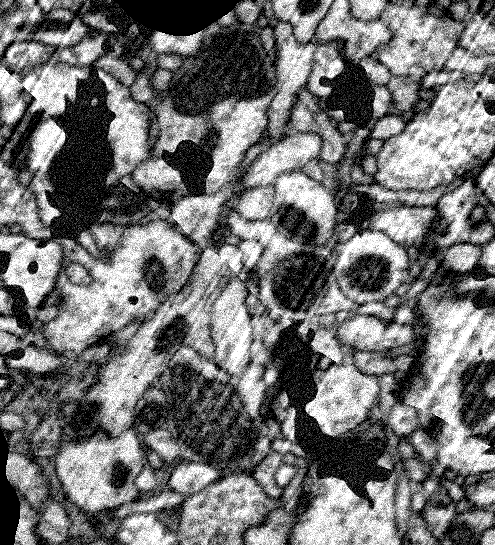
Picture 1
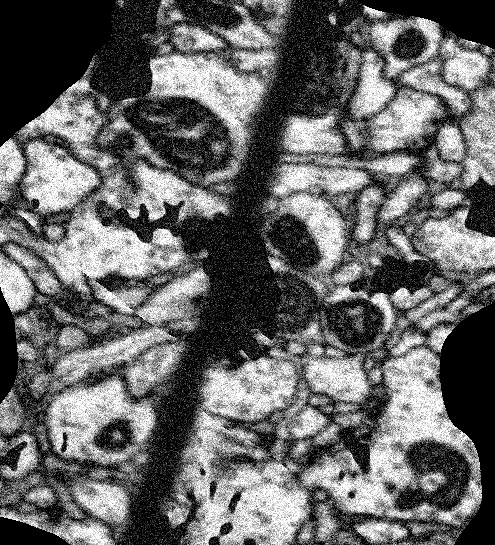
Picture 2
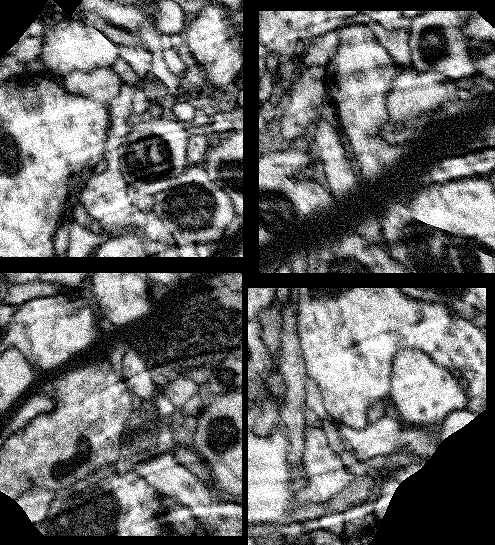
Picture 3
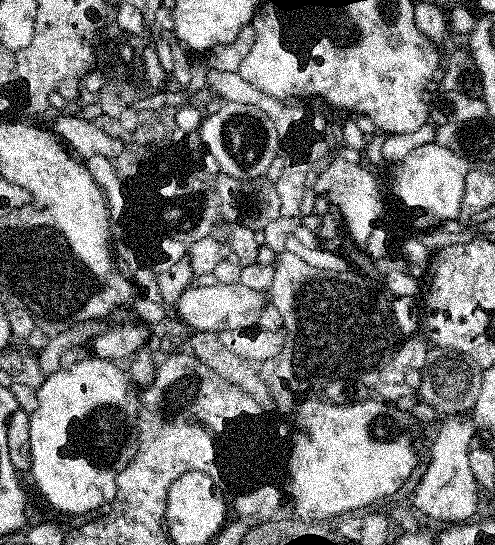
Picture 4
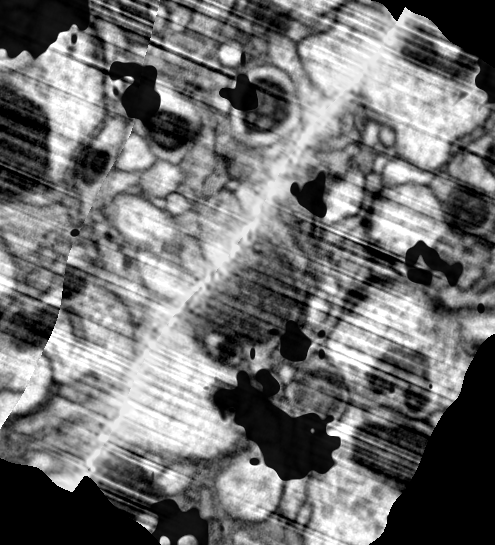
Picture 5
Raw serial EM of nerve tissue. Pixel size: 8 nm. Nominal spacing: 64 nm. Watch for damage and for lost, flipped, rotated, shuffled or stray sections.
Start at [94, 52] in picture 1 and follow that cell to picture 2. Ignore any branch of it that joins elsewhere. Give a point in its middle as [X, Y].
[245, 62]

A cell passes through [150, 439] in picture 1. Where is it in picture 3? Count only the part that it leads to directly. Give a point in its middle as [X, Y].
[180, 389]

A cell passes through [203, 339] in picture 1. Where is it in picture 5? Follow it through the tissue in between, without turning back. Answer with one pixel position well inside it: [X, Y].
[192, 256]

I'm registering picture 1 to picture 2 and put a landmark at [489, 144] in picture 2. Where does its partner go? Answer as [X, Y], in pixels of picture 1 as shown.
[408, 58]

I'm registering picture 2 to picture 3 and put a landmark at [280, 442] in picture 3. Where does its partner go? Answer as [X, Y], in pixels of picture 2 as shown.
[123, 367]

